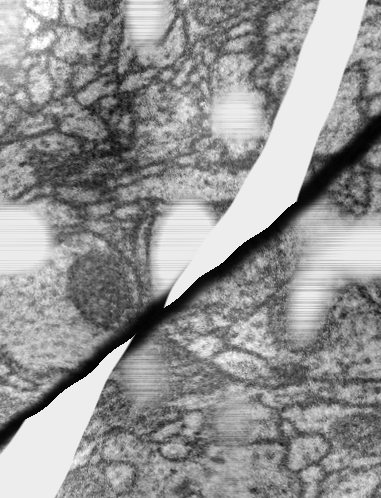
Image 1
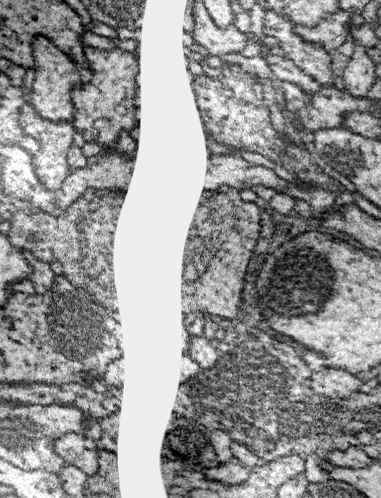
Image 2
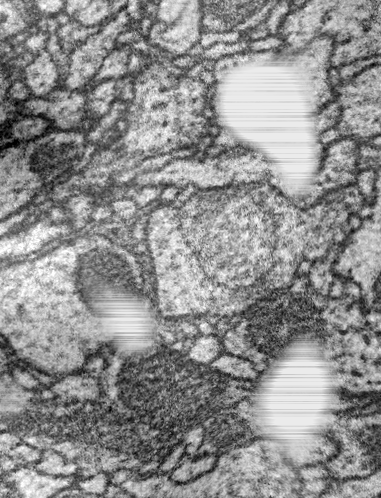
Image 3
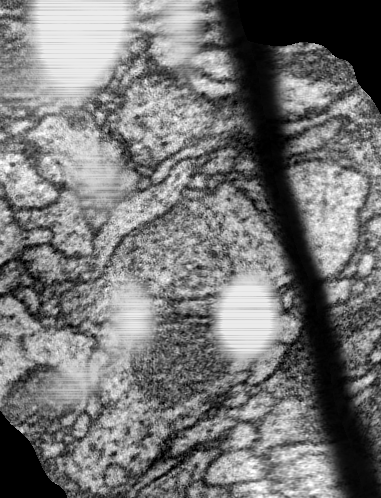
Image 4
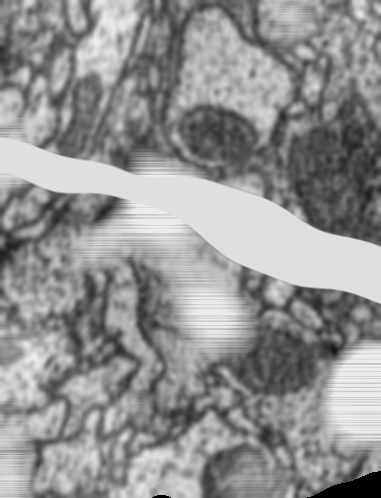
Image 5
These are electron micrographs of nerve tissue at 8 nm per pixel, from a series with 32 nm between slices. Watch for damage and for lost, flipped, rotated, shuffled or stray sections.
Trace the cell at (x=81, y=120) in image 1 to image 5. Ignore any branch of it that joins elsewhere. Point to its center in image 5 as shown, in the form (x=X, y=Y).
(x=40, y=119)

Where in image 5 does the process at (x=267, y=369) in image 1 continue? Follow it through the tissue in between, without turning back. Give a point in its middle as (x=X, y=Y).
(x=309, y=315)

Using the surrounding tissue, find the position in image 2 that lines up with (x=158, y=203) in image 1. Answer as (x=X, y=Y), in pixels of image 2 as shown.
(x=255, y=192)

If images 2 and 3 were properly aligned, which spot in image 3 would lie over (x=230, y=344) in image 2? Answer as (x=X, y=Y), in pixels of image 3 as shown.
(x=169, y=344)

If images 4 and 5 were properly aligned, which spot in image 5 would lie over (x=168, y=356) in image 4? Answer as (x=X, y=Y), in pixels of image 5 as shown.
(x=264, y=365)

